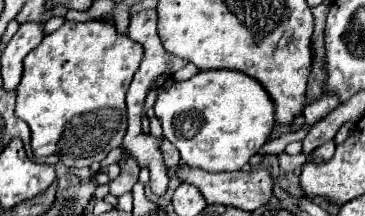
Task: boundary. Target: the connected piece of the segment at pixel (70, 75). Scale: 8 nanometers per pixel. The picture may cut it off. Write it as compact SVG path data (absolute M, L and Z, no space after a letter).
M66 20L58 30L44 36L44 40L24 58L24 74L22 74L22 80L20 80L18 90L16 90L16 94L18 94L18 98L16 98L16 116L30 126L34 156L44 158L44 156L56 154L56 156L60 156L60 160L66 166L84 168L84 166L90 166L94 162L102 162L108 156L110 150L118 148L122 144L124 134L126 134L126 102L124 102L124 96L126 96L126 90L128 90L128 86L132 82L132 76L136 74L136 68L140 66L140 56L144 56L144 52L140 52L140 44L132 44L132 40L128 36L120 36L116 32L114 24L102 22L102 20L92 20L92 22L70 22L70 20Z

